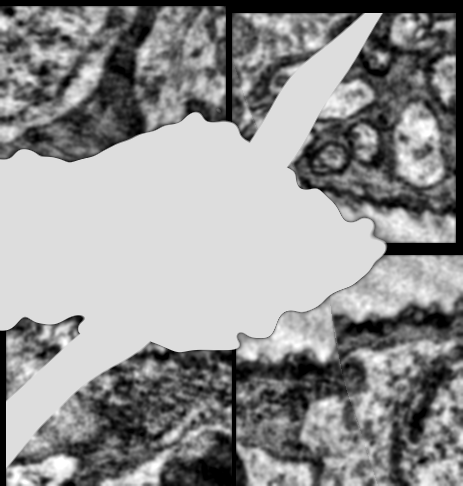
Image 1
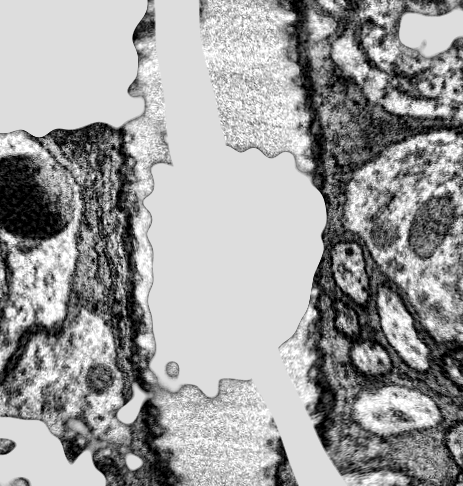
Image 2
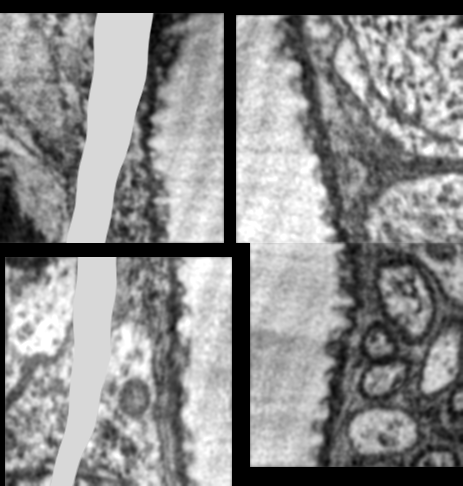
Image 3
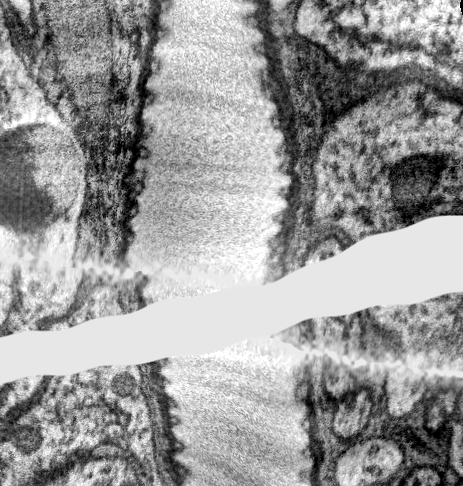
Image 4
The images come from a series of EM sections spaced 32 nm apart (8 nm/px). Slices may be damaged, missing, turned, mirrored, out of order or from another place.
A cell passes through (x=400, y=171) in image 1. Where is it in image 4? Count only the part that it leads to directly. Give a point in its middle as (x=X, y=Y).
(x=359, y=467)

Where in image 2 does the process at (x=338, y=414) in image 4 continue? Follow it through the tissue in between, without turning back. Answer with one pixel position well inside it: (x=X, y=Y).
(x=371, y=357)

